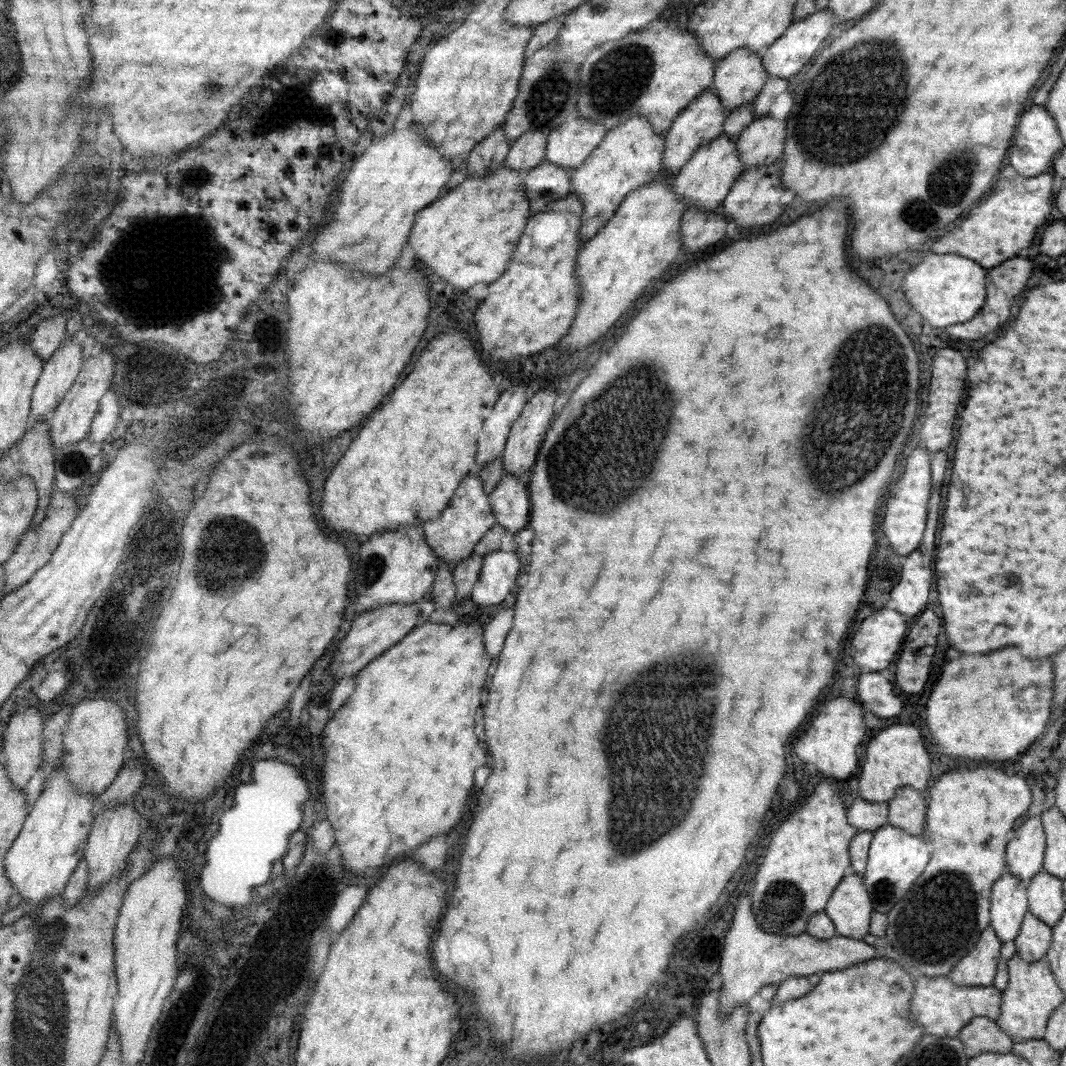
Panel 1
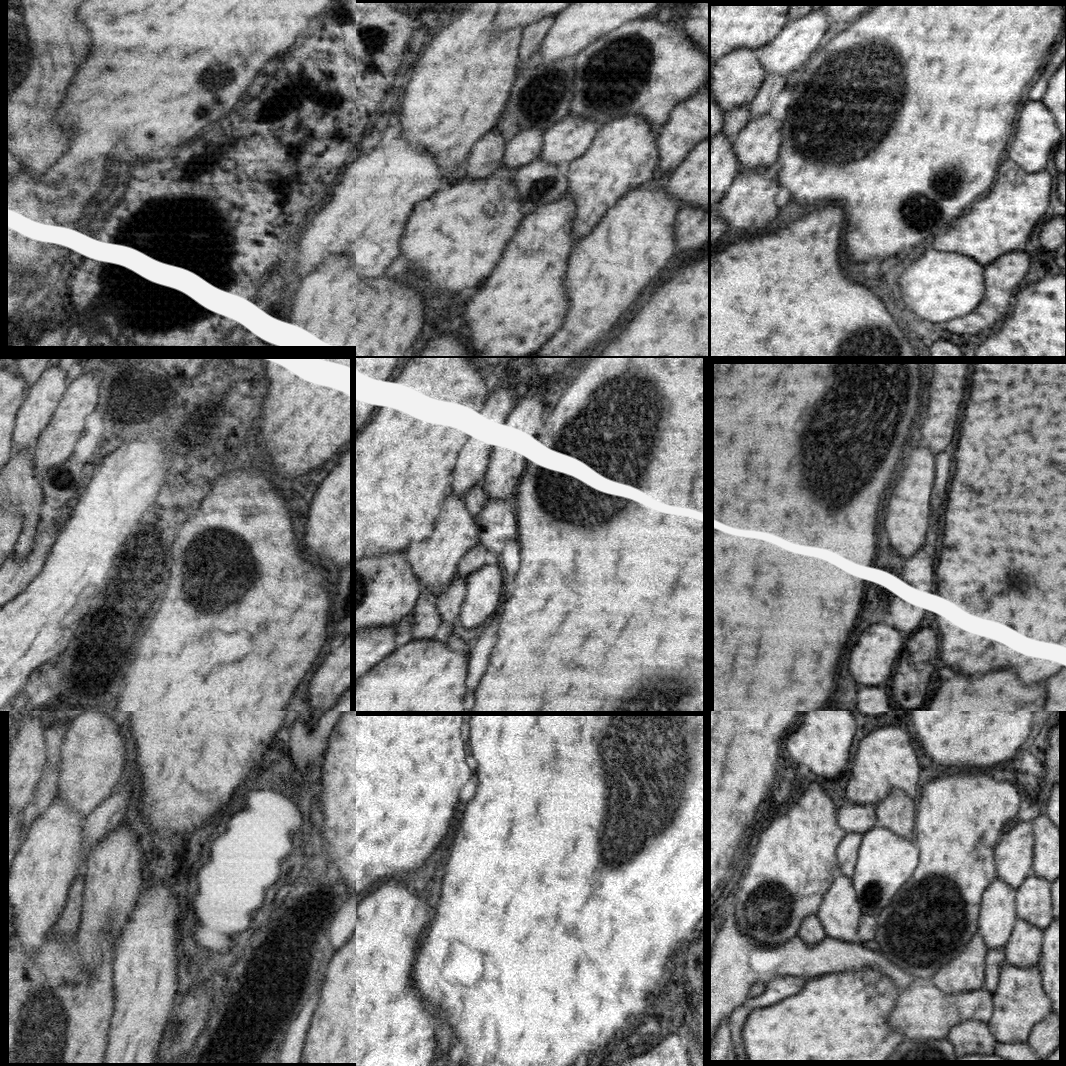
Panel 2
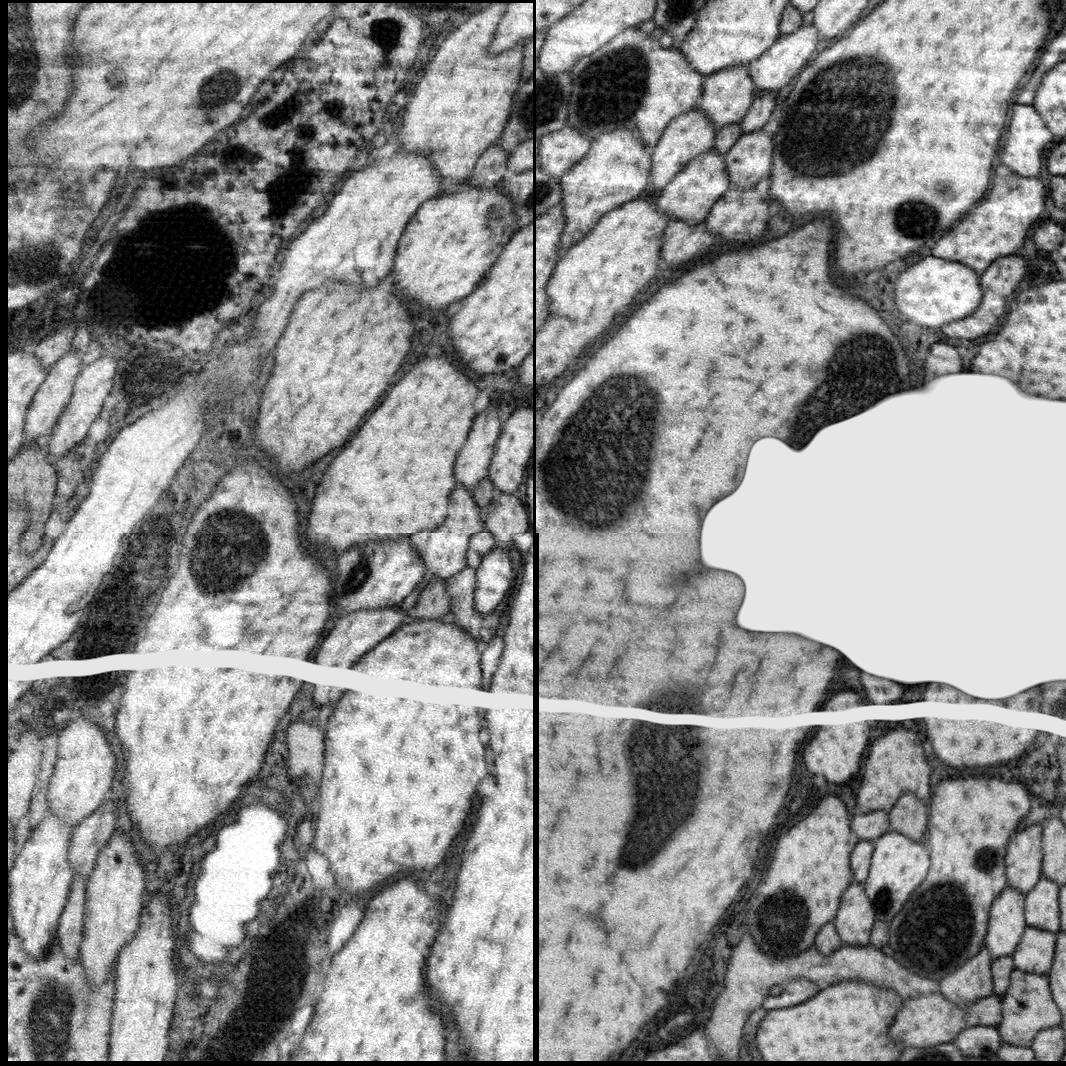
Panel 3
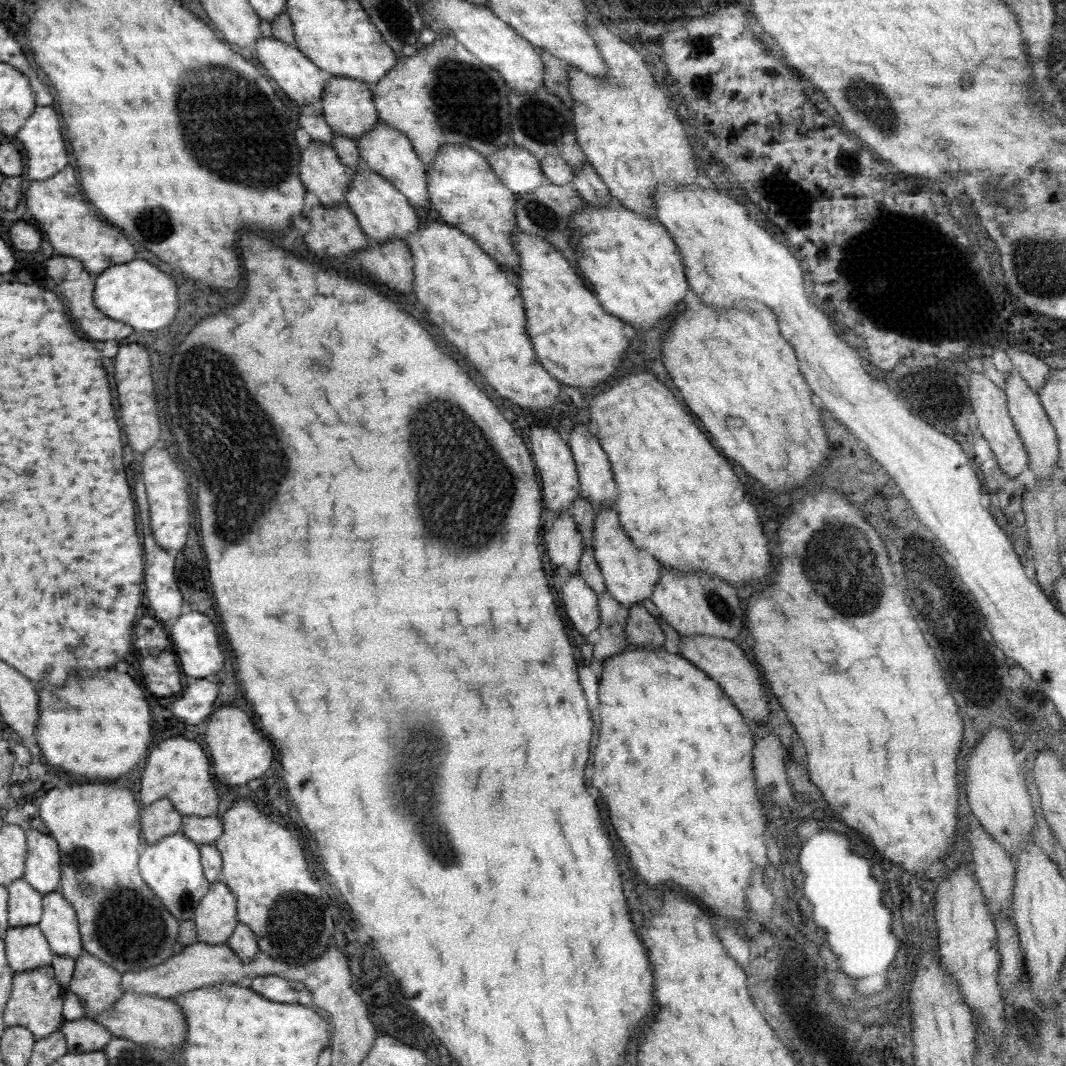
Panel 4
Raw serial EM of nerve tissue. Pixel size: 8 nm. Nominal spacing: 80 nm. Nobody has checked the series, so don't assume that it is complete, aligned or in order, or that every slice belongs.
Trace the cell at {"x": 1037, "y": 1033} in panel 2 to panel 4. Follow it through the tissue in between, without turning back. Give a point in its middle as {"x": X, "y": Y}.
{"x": 17, "y": 1044}

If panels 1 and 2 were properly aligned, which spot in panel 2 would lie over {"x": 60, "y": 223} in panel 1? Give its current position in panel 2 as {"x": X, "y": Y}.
{"x": 70, "y": 207}

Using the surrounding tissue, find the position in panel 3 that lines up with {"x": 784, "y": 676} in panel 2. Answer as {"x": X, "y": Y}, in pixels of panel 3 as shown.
{"x": 792, "y": 657}

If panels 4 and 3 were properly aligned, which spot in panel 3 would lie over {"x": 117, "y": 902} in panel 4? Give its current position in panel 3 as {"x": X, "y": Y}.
{"x": 948, "y": 905}

